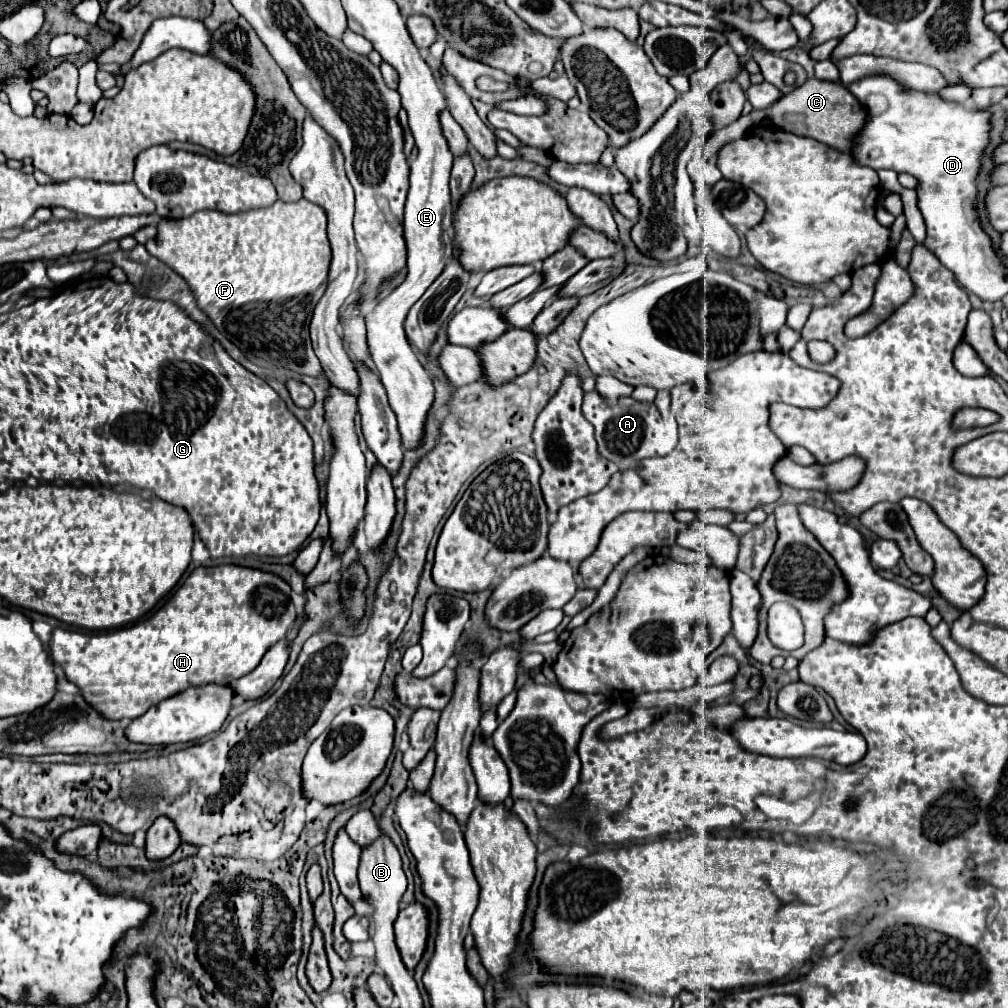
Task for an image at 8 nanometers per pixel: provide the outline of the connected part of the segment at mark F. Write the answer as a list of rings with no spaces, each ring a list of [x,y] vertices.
[[[300,199],[294,203],[276,201],[264,209],[242,213],[196,211],[184,219],[162,219],[158,235],[146,243],[150,255],[168,263],[192,287],[198,307],[210,317],[216,329],[230,339],[240,351],[250,353],[258,365],[282,367],[290,373],[318,377],[322,367],[310,341],[310,319],[316,303],[326,291],[330,269],[330,241],[326,235],[326,211]]]

